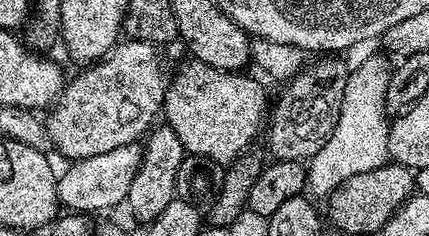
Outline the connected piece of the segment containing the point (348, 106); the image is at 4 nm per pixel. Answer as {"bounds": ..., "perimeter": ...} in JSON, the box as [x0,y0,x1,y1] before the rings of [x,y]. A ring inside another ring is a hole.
{"bounds":[306,57,390,198],"perimeter":[[[368,57],[348,75],[338,123],[326,139],[326,147],[318,151],[306,165],[306,185],[313,198],[327,198],[350,175],[370,171],[374,167],[389,164],[388,127],[389,118],[384,108],[384,96],[390,76],[390,64],[384,57]]]}

